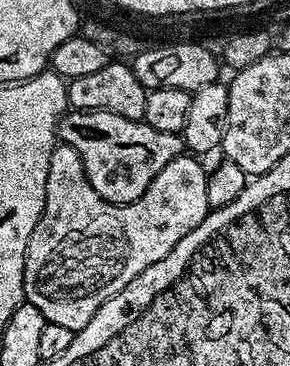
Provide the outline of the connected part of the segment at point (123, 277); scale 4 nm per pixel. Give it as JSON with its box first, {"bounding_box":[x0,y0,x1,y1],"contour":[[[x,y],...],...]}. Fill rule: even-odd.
{"bounding_box":[24,144,209,330],"contour":[[[63,144],[52,147],[48,175],[46,176],[46,200],[42,208],[42,216],[30,232],[30,244],[24,261],[24,297],[38,312],[42,312],[45,322],[62,324],[71,330],[80,330],[92,319],[94,312],[110,300],[134,276],[141,274],[146,267],[162,260],[202,220],[209,212],[206,200],[206,184],[209,171],[199,157],[181,156],[170,160],[158,176],[146,188],[144,195],[125,206],[115,206],[112,202],[102,200],[98,192],[90,184],[86,172],[82,168],[82,160],[74,148]]]}

